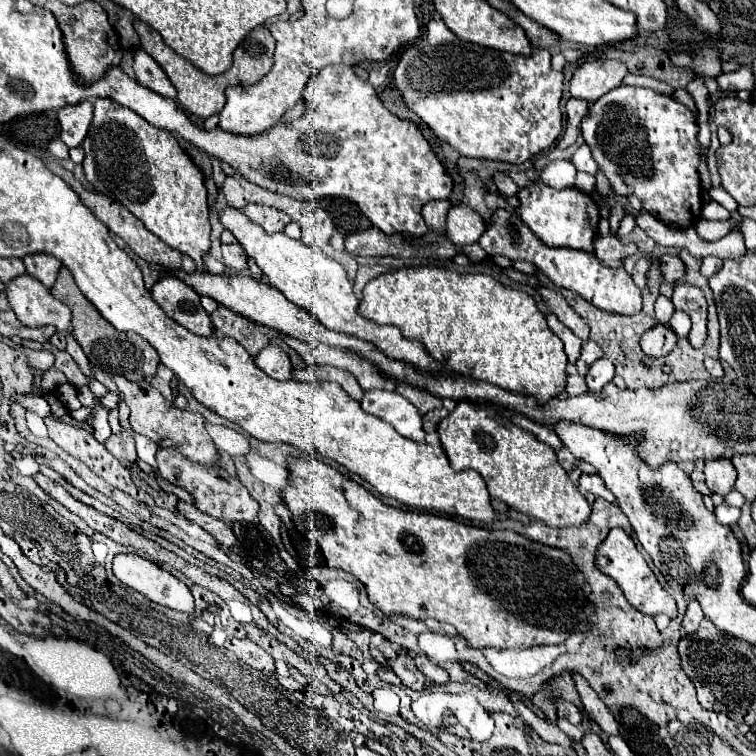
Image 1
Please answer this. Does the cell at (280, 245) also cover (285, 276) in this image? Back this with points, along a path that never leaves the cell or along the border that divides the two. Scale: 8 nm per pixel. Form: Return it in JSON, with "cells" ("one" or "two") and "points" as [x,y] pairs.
{"cells":"one","points":[[281,261]]}

